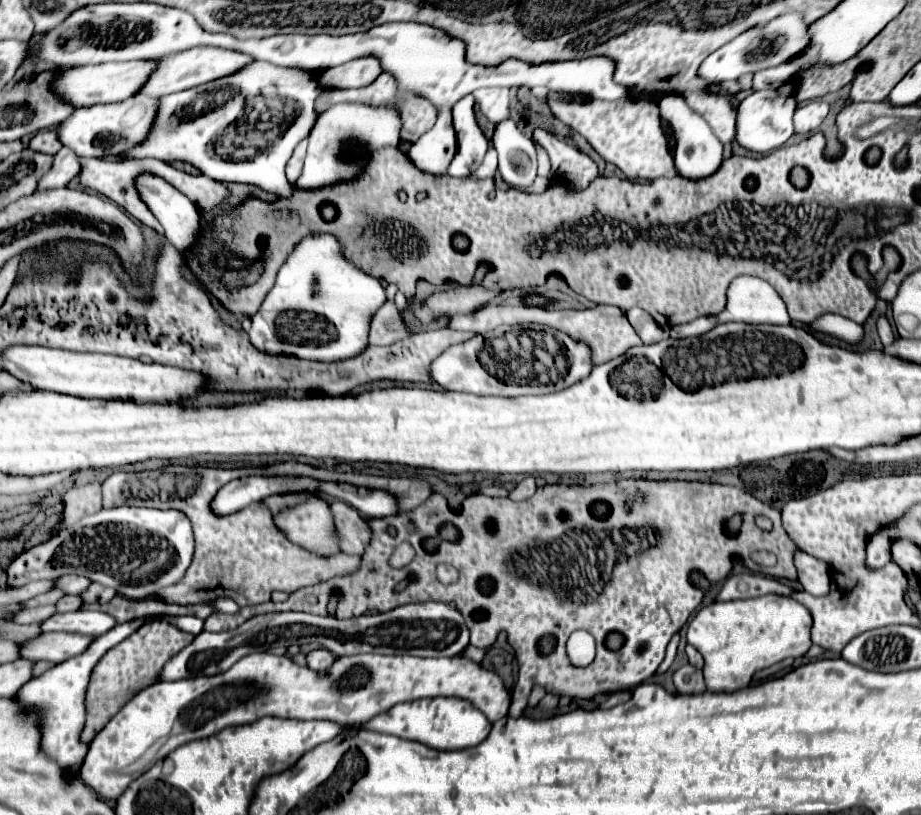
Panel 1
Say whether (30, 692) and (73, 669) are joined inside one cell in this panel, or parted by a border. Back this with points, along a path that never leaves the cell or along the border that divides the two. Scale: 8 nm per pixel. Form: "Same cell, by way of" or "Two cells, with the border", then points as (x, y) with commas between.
Same cell, by way of (51, 681)

